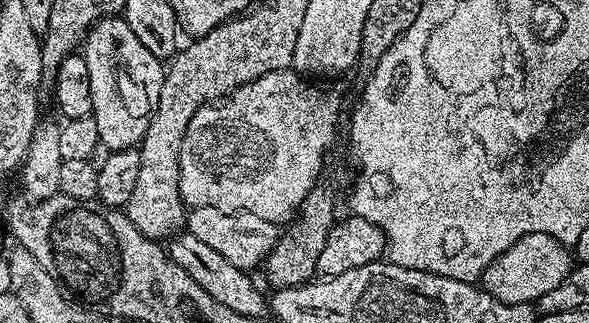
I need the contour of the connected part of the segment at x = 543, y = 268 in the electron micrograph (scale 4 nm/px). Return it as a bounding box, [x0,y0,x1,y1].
[482,232,573,304]

